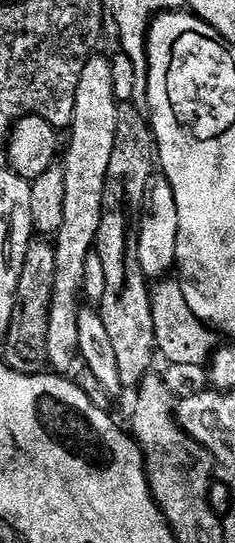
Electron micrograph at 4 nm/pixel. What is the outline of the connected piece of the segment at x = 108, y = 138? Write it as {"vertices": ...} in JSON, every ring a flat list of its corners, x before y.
{"vertices":[[91,55,85,62,85,70,81,70,81,82,77,82,77,102,73,105,69,129,71,141,68,144,66,141,65,153,61,158,65,178,65,210,61,217,61,230,57,230,53,237,57,278,53,278,53,302,49,302,49,335,46,347,47,362,50,371,55,374,70,373,79,360,77,314,83,296,85,258,94,249,101,226,105,178,109,174,109,158,113,158,113,142,117,138,120,101,115,99,113,66,107,56,105,58,99,55]]}

